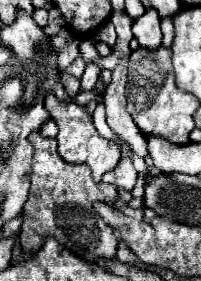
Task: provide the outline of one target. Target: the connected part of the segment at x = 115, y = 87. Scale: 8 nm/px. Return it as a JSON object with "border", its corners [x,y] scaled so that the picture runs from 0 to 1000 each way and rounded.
{"border":[[[637,199],[587,214],[577,242],[557,249],[557,292],[517,327],[527,434],[607,498],[627,498],[667,527],[667,541],[687,555],[716,562],[716,555],[736,555],[726,491],[706,484],[697,456],[667,441],[657,413],[627,391],[627,342],[617,342],[627,263],[637,263]]]}

